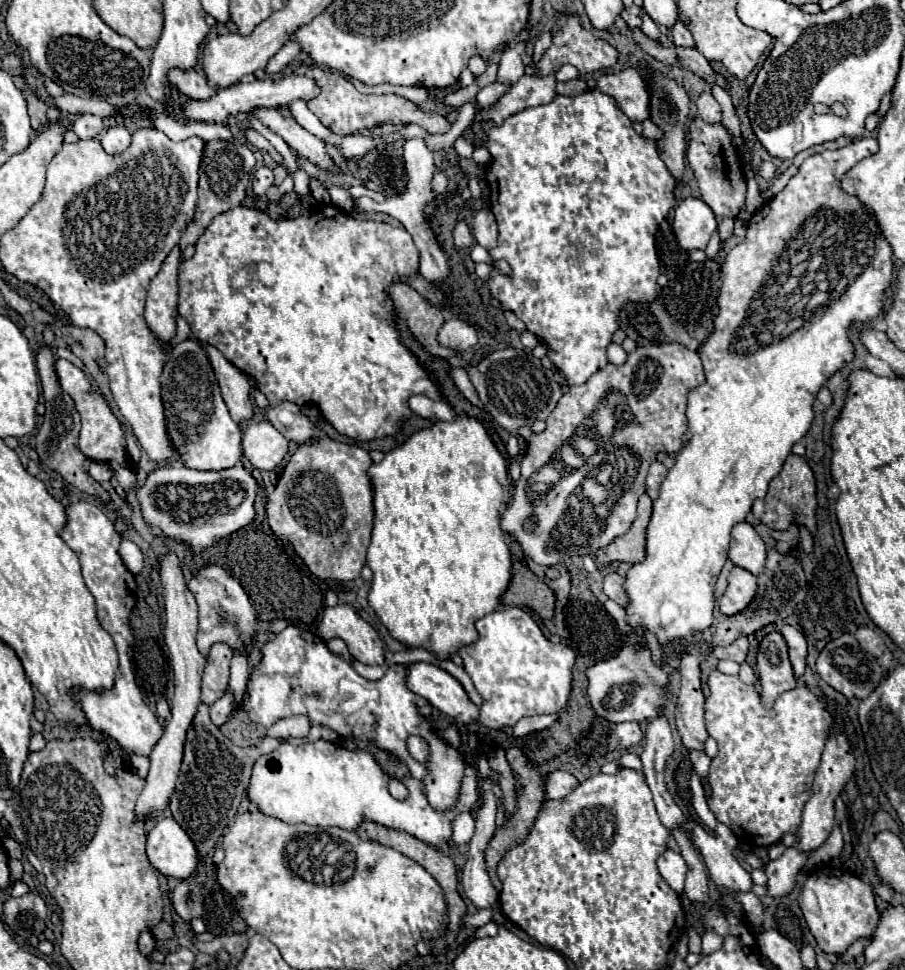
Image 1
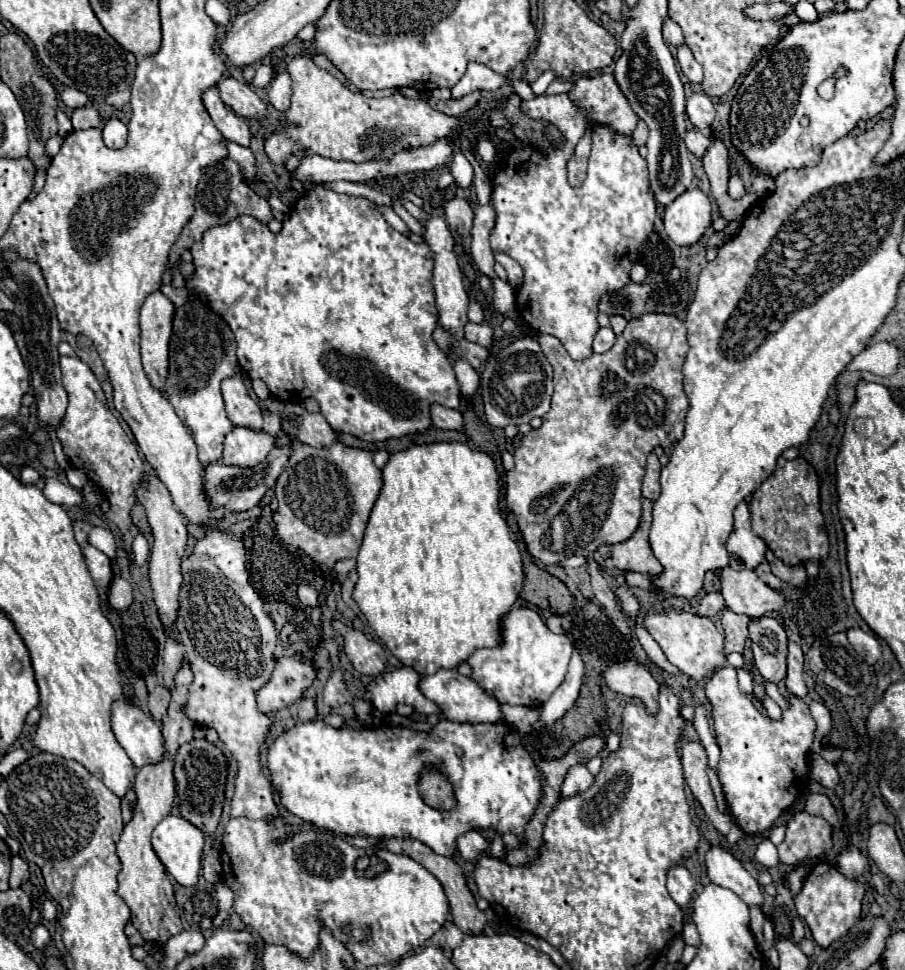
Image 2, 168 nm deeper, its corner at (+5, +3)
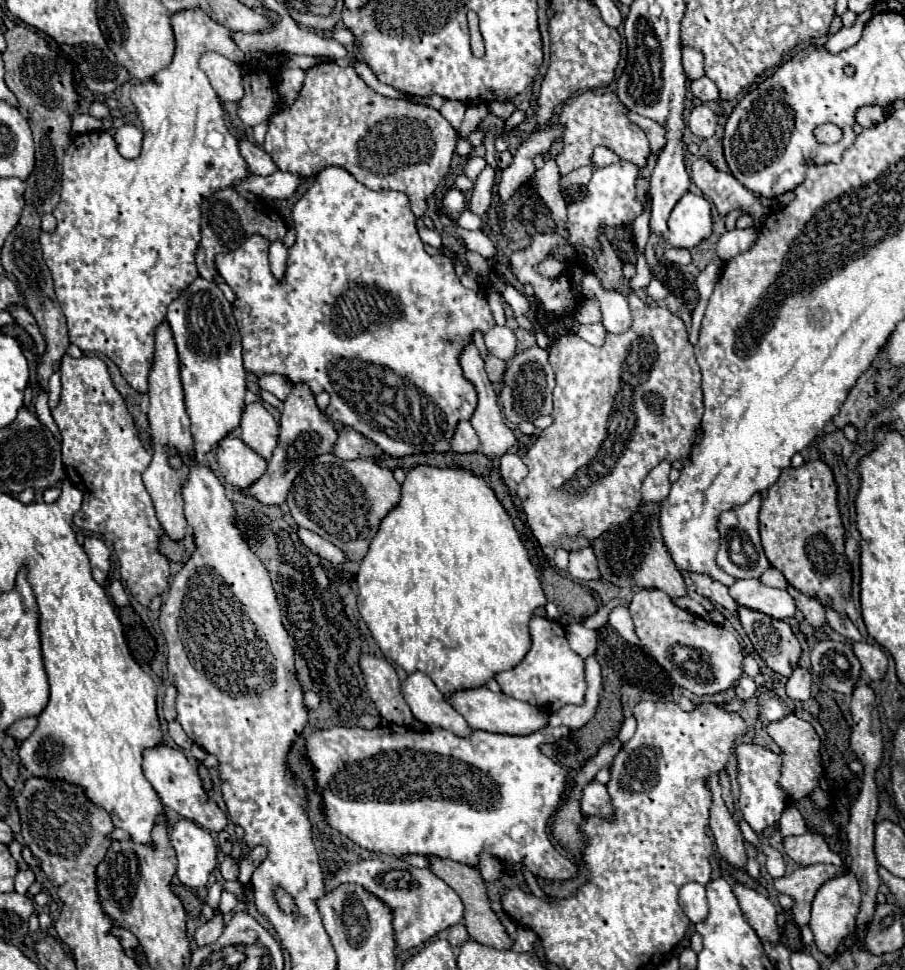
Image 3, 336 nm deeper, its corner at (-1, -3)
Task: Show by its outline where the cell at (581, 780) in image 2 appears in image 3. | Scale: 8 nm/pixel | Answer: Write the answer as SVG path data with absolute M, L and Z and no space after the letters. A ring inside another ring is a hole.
M591 781L587 783L587 787L583 789L583 797L581 797L581 811L583 813L591 813L591 815L599 815L599 817L611 817L611 805L609 805L609 793L605 789L605 785Z

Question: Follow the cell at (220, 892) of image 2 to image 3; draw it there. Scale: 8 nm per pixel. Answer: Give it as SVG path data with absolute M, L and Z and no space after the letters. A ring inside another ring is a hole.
M223 891L223 895L221 895L221 913L223 915L229 915L233 909L235 909L235 905L239 903L239 899L235 897L235 893L231 893L231 891Z

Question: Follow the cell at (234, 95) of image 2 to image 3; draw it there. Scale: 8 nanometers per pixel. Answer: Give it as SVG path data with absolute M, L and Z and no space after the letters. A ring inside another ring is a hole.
M205 53L201 59L201 67L207 73L211 87L215 89L215 93L219 95L219 99L223 103L225 101L237 103L243 99L241 69L233 61L225 59L217 53Z

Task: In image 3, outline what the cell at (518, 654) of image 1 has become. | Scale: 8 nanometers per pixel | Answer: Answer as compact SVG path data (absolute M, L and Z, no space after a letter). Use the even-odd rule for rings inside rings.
M533 617L529 623L529 633L531 633L531 649L525 655L525 659L517 667L495 675L495 681L499 683L501 691L513 699L535 705L545 713L555 713L567 703L573 705L583 703L587 687L585 667L581 657L569 649L563 625L549 621L545 617Z

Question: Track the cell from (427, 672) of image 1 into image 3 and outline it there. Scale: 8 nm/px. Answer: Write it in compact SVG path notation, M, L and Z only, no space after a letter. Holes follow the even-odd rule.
M473 687L473 689L457 689L445 697L445 701L463 715L471 729L483 729L491 733L509 733L509 735L529 735L533 731L543 729L549 723L549 715L529 703L517 701L503 693L493 693L487 687Z

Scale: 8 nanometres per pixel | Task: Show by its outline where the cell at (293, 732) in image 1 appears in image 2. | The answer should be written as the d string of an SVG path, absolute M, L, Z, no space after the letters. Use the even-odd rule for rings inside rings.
M303 697L299 701L299 717L301 717L301 721L311 721L311 719L315 719L315 715L317 715L315 701L311 697Z

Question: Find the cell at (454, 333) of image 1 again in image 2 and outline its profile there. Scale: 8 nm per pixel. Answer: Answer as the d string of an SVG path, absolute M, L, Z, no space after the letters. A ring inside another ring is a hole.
M467 323L467 327L465 327L465 337L467 337L469 341L473 341L473 343L483 345L483 347L491 347L491 343L493 343L493 329L491 329L487 323L481 323L481 325L477 325L477 323Z

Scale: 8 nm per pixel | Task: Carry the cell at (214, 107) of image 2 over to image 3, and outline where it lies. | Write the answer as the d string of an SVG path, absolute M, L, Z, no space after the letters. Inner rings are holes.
M241 139L239 141L239 151L241 151L243 159L247 161L249 171L253 175L271 175L271 173L277 171L277 167L271 161L271 157L263 149L259 149L255 143L249 143L249 141Z

